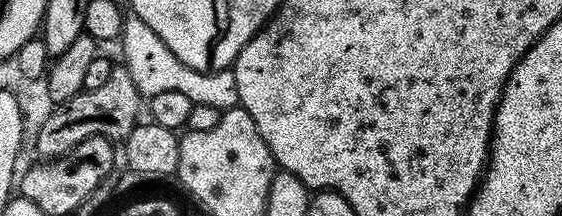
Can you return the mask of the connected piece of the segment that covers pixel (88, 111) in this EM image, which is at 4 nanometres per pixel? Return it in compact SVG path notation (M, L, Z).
M122 65L112 66L109 81L98 89L82 90L72 99L62 100L54 108L45 125L42 125L33 148L34 154L40 160L50 161L67 155L89 137L105 137L112 141L122 141L140 122L139 102L141 96L137 85L133 85L133 77L129 77L129 69Z

